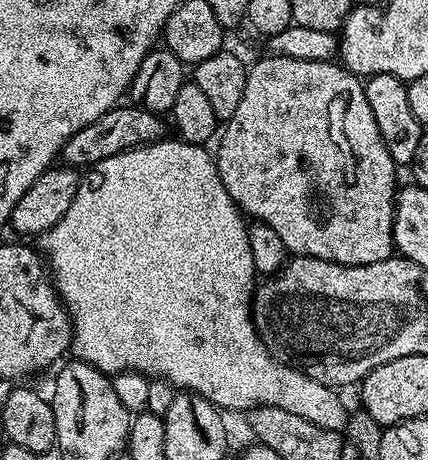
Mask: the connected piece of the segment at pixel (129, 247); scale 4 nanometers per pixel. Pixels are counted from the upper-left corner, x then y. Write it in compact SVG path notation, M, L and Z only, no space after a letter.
M164 137L156 143L144 143L141 147L122 151L113 157L105 157L105 161L96 163L80 178L73 205L69 205L65 217L61 217L61 221L57 221L53 229L38 236L38 250L49 264L49 274L55 289L71 317L71 351L74 358L84 363L92 363L98 371L108 377L122 371L136 371L151 379L164 379L177 389L186 389L195 395L205 397L213 406L224 412L246 413L254 407L280 407L288 413L297 413L297 417L305 417L305 421L313 421L313 425L321 425L321 429L342 432L349 416L349 408L347 409L339 396L342 394L321 381L313 381L313 377L309 377L305 372L280 363L268 353L267 346L259 340L255 321L251 316L257 276L253 265L253 253L249 253L249 223L239 206L229 197L219 176L215 156L207 150L206 146L198 143L184 143L178 137Z

